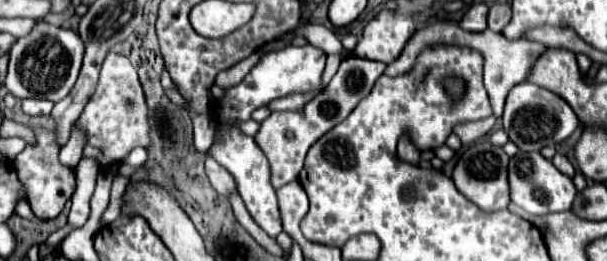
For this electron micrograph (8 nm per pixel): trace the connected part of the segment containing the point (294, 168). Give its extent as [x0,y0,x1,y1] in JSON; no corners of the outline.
[255,58,385,188]

